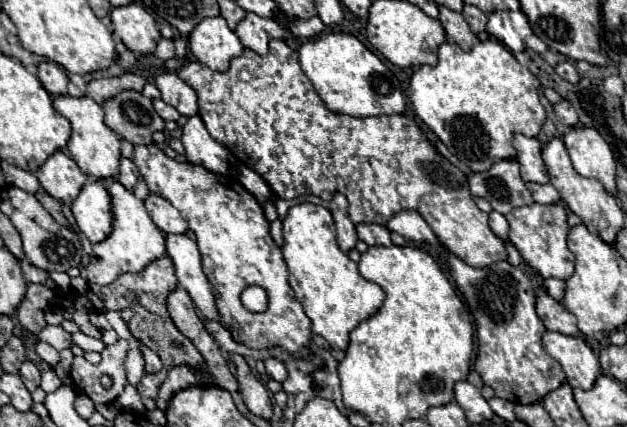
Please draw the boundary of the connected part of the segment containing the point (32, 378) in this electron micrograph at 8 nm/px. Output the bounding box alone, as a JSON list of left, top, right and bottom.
[18,360,40,392]

